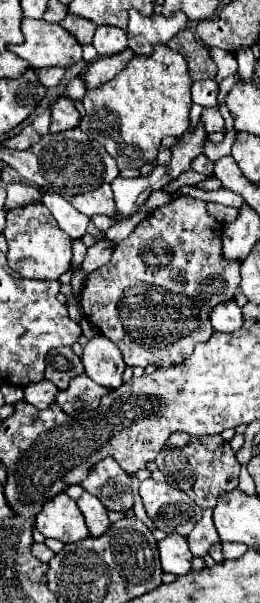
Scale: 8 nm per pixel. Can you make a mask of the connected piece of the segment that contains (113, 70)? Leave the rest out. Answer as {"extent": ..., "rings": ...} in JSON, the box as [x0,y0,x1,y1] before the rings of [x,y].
{"extent":[84,49,134,89],"rings":[[[124,49],[118,55],[110,55],[110,57],[100,57],[96,59],[90,69],[84,73],[86,79],[86,89],[88,87],[100,87],[104,83],[108,83],[110,79],[114,79],[126,65],[128,61],[134,57],[132,49]]]}

